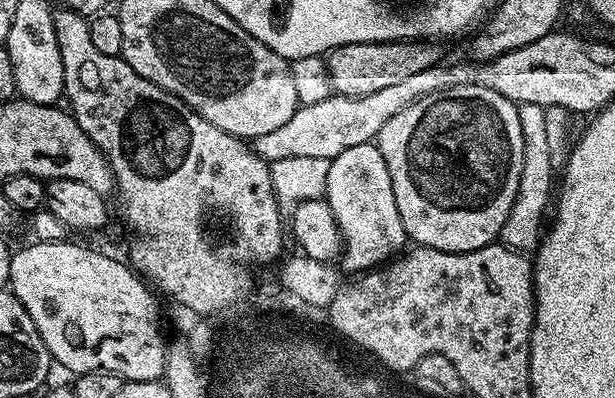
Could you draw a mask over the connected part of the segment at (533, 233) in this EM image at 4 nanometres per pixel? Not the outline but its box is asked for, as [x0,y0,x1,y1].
[501,104,556,254]

